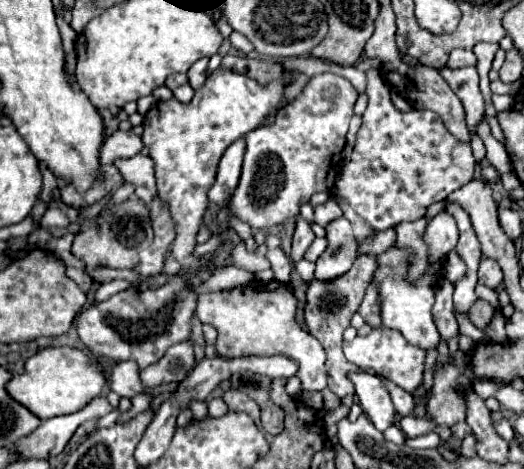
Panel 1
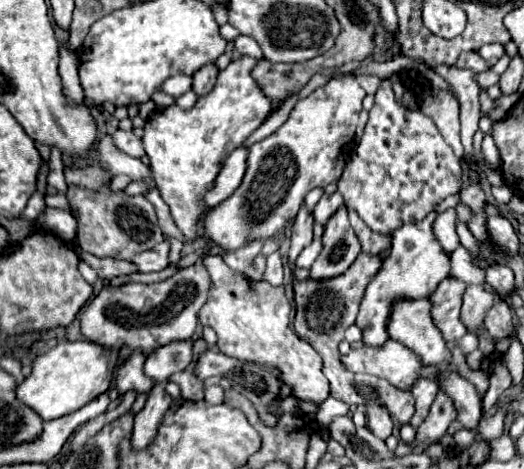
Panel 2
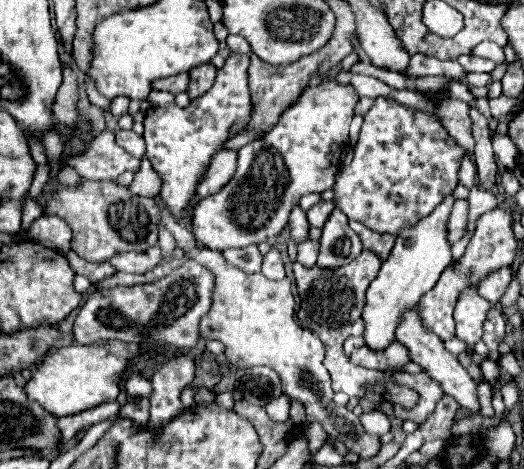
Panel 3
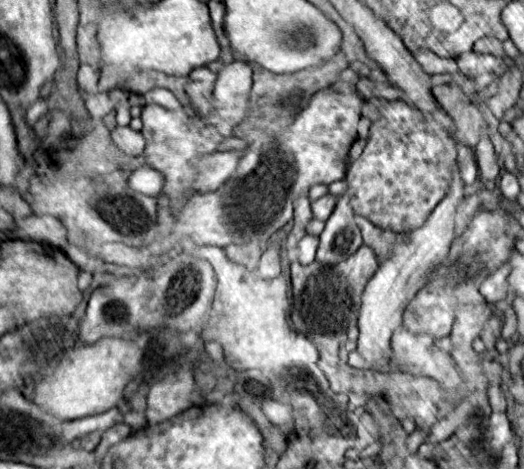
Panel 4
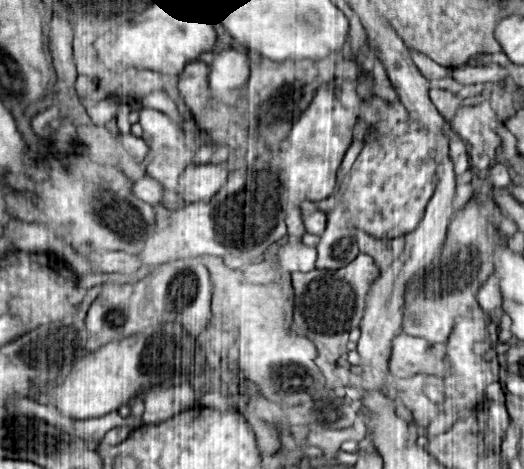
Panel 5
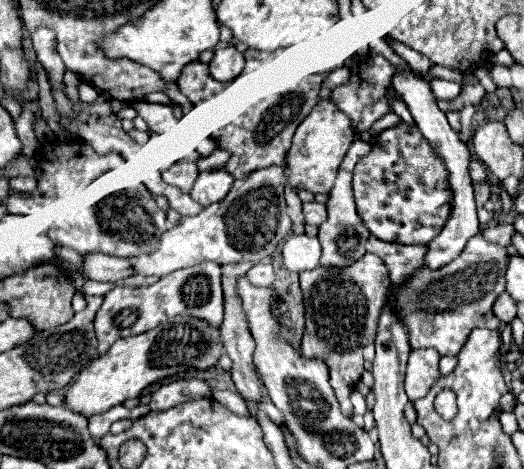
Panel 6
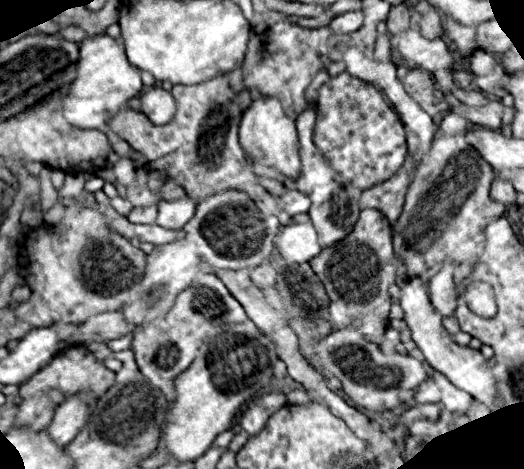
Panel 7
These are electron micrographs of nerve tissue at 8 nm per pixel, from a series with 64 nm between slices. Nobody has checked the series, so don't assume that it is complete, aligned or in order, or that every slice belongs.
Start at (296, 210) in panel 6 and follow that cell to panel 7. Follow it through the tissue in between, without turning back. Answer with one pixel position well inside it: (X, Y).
(201, 150)

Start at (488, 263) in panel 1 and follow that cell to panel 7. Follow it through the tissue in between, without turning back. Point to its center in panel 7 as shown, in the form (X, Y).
(502, 193)

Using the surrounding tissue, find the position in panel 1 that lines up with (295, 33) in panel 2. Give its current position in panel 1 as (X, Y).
(288, 29)

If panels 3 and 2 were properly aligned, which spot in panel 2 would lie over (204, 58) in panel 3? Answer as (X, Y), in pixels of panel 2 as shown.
(209, 59)

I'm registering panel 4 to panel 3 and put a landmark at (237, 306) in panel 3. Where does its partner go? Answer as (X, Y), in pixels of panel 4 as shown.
(233, 305)

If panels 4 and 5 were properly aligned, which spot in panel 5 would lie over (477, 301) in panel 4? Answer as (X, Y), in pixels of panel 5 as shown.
(473, 307)

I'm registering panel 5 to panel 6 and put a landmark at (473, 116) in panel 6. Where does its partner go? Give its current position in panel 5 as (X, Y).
(460, 102)

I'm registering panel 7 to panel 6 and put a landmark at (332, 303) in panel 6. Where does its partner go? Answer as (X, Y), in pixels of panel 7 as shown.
(348, 269)

